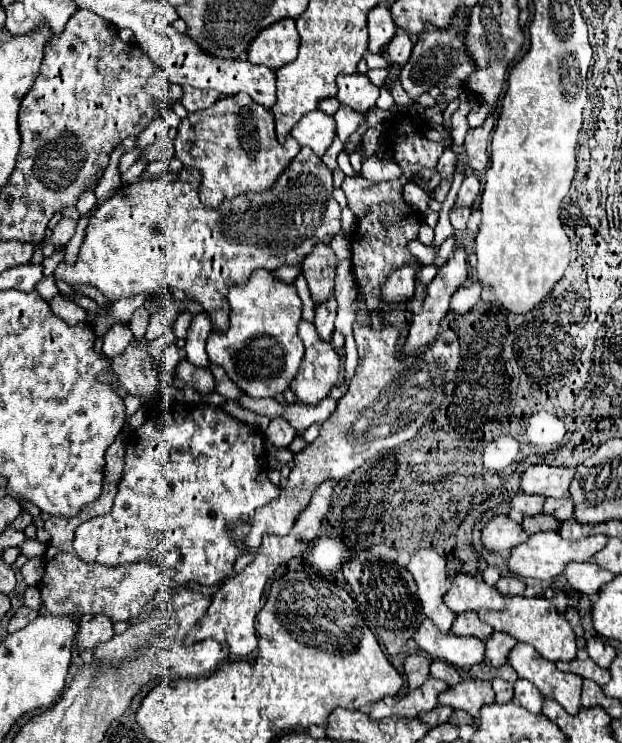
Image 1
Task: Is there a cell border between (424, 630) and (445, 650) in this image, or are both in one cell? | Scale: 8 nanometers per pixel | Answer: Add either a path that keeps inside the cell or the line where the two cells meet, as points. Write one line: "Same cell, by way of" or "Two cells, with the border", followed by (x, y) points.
Same cell, by way of (430, 645)

